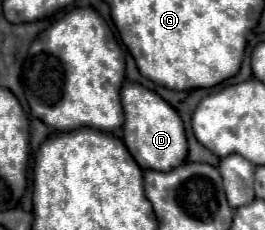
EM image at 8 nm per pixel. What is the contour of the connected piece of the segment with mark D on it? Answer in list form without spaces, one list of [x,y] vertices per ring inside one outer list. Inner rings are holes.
[[[126,83],[120,93],[120,101],[124,107],[124,143],[128,133],[128,151],[136,159],[136,163],[142,169],[156,169],[156,171],[170,171],[172,167],[178,167],[186,161],[188,143],[186,133],[180,115],[174,111],[170,103],[166,103],[162,97],[158,97],[154,91],[138,85],[138,83]]]

